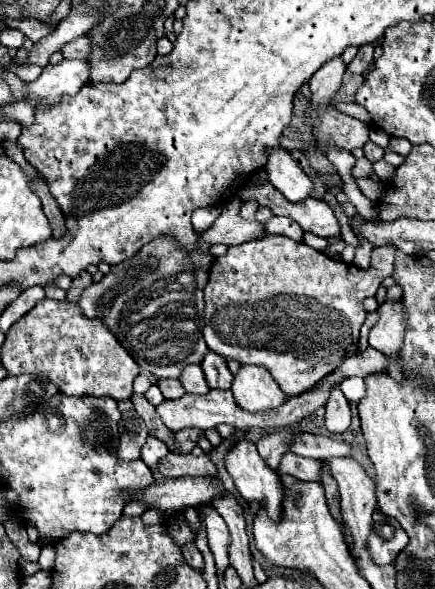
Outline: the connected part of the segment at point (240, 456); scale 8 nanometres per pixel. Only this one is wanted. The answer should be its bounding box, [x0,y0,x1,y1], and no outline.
[225,437,283,519]

